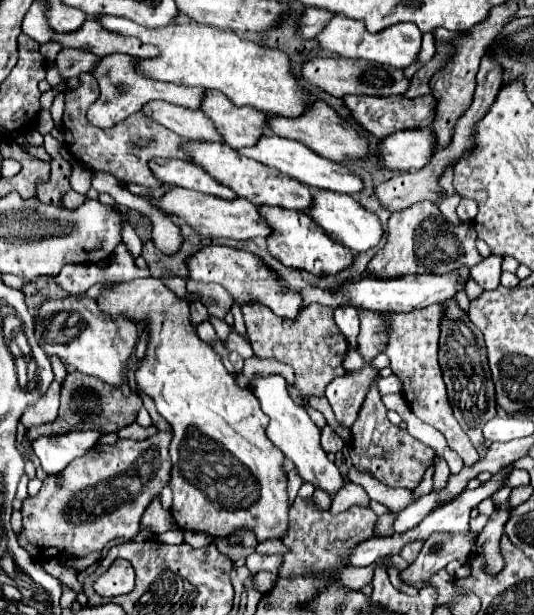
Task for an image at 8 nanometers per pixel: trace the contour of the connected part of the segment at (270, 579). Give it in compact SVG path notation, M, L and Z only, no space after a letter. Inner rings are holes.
M262 571L262 573L256 573L254 577L254 583L258 585L258 589L262 591L262 593L266 593L266 591L270 591L270 587L274 587L274 583L276 583L276 575L272 575L272 573L266 573L266 571Z

